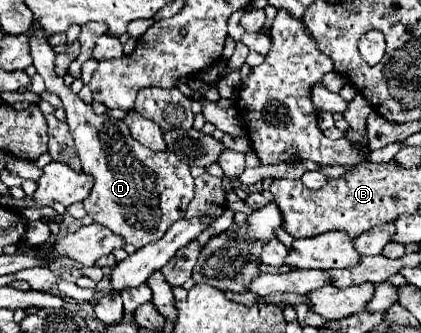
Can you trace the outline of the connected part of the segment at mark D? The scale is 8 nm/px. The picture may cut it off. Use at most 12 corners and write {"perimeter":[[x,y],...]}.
{"perimeter":[[45,34],[33,66],[61,98],[93,222],[143,248],[185,216],[189,164],[97,116],[55,74]]}

